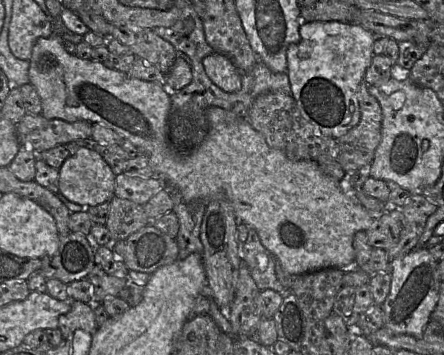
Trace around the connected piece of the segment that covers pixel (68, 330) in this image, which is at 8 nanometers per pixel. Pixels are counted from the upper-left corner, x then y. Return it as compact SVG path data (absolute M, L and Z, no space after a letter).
M71 301L71 308L59 317L58 328L65 339L73 337L77 329L88 332L91 336L99 328L95 319L94 305L81 301Z

